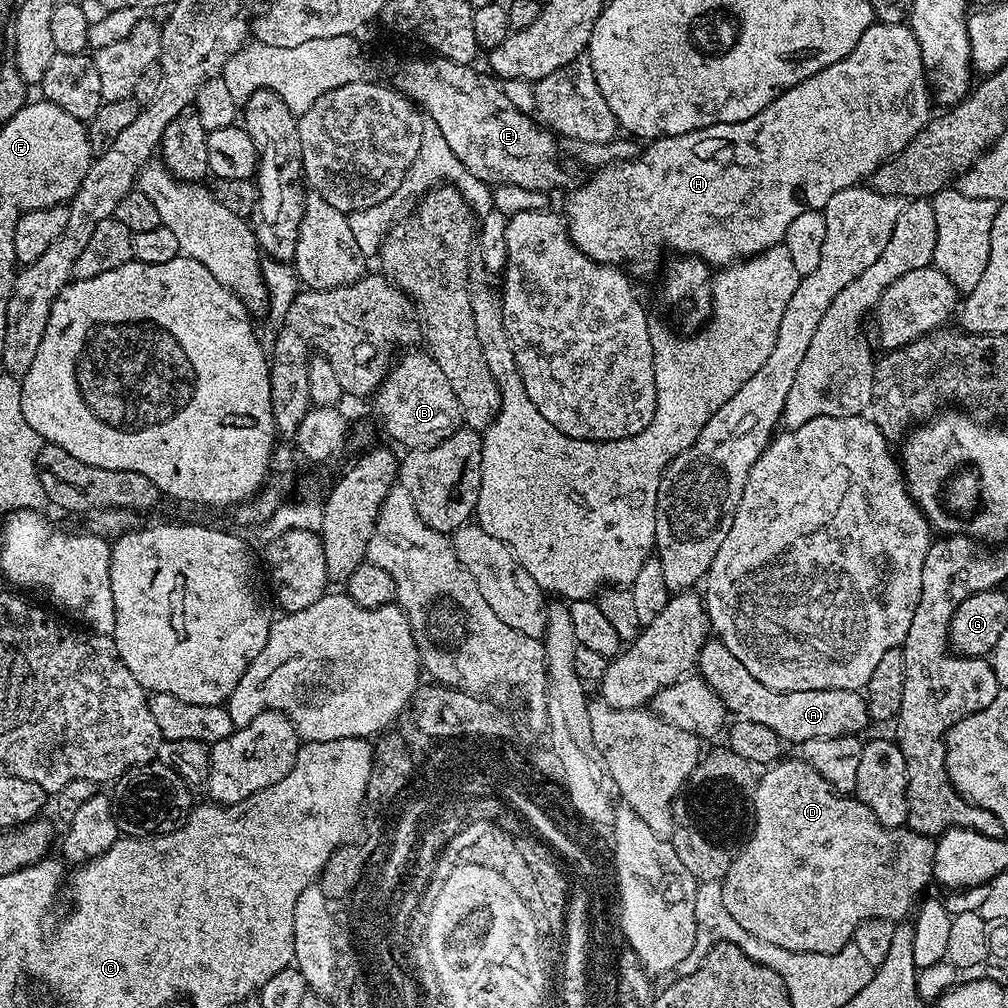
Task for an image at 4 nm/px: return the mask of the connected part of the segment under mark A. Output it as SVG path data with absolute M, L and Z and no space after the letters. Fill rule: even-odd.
M710 638L700 651L698 659L698 675L701 680L706 681L710 687L718 694L718 698L723 702L725 709L733 717L750 722L758 722L762 726L774 730L778 734L781 742L792 743L792 746L798 746L810 738L838 738L839 736L854 736L863 733L863 728L870 724L868 714L868 701L859 691L850 690L794 690L793 692L779 692L770 690L730 654L730 650L719 640L719 638Z

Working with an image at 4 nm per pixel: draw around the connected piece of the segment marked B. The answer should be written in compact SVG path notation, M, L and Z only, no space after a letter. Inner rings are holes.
M408 350L404 357L387 369L387 375L374 392L372 408L384 427L384 432L392 440L405 444L405 449L429 448L455 434L461 427L462 417L458 398L446 379L446 374L438 367L438 362L427 351Z

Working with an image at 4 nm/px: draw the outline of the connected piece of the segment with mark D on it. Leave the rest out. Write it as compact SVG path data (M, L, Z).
M781 758L776 763L767 765L759 773L756 789L752 791L750 831L740 851L732 860L730 870L726 870L724 879L720 881L722 897L731 917L738 922L739 926L742 926L743 930L746 930L746 933L752 934L754 938L770 942L771 946L780 946L788 951L832 955L836 951L842 950L847 944L852 943L854 930L863 920L882 918L883 920L898 922L903 919L903 916L898 912L898 890L903 889L906 892L912 892L912 890L918 890L922 886L918 880L904 880L904 851L921 852L924 858L928 858L932 855L933 847L933 841L929 837L920 836L907 826L884 828L882 822L878 822L878 818L874 818L874 810L870 810L870 806L857 800L855 795L837 792L830 786L830 782L826 782L826 778L822 778L822 774L818 774L818 770L814 770L814 766L810 766L806 761L799 758L793 758L793 760Z

